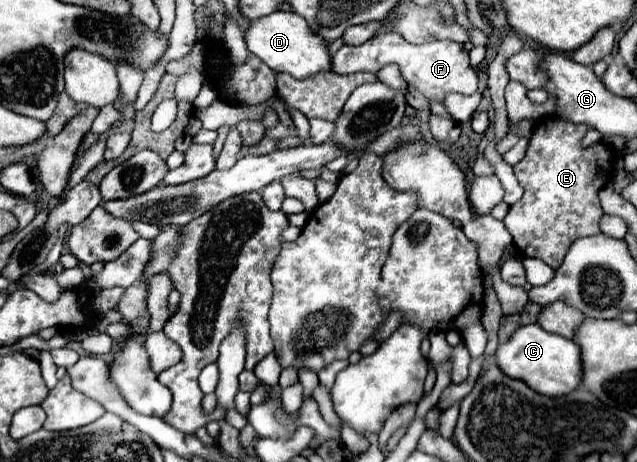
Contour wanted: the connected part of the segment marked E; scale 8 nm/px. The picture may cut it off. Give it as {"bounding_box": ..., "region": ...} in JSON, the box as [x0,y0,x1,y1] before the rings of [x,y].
{"bounding_box":[505,118,615,270],"region":[[[539,118],[531,140],[527,154],[521,162],[513,166],[515,176],[519,184],[525,188],[521,200],[509,208],[509,214],[505,216],[505,228],[513,236],[513,244],[525,258],[539,258],[553,270],[563,262],[569,246],[581,238],[581,236],[593,236],[599,234],[599,218],[603,216],[603,208],[599,202],[599,190],[605,188],[615,176],[615,156],[609,146],[603,142],[597,142],[593,146],[583,146],[581,140],[589,126],[585,124],[573,124],[565,122],[561,118]]]}

